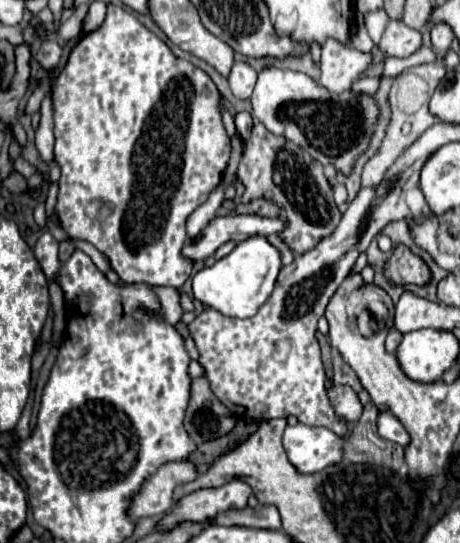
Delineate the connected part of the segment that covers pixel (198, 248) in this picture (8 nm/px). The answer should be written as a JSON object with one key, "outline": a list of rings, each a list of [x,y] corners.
{"outline":[[[231,214],[223,218],[215,218],[201,234],[197,242],[189,242],[183,246],[183,254],[193,262],[199,262],[211,254],[225,242],[243,242],[251,236],[267,236],[283,232],[285,224],[279,216],[263,218],[253,214]]]}

